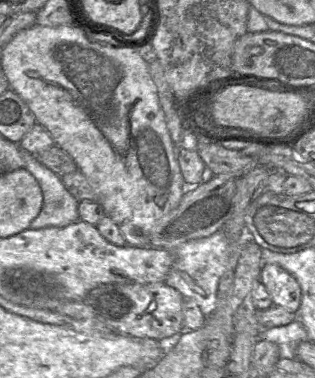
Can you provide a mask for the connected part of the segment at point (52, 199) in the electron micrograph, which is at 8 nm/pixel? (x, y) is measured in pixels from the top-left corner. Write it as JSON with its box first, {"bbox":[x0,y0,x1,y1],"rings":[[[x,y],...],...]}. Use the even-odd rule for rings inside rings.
{"bbox":[20,147,80,230],"rings":[[[20,147],[24,167],[36,178],[42,193],[43,206],[29,226],[31,230],[66,227],[80,220],[78,201],[66,189],[56,173],[40,163],[36,156]]]}

